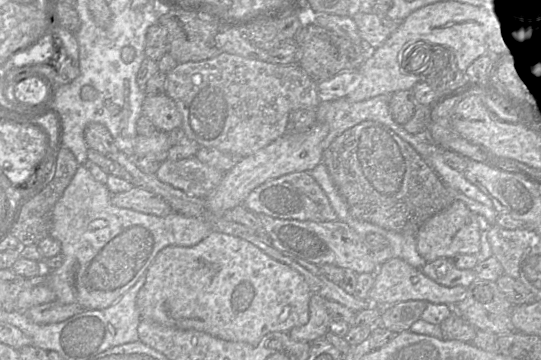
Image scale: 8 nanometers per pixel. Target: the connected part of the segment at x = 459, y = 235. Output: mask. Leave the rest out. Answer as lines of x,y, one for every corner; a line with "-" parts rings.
455,199
449,207
432,216
418,230
416,237
419,254
428,262
460,254
477,255
481,250
481,230
477,215
466,203

